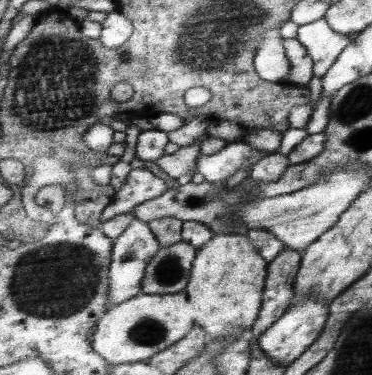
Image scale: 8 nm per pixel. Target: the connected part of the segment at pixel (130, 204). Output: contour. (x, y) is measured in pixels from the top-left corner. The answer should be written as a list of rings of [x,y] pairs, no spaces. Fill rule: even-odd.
[[[130,168],[127,180],[121,185],[121,190],[115,192],[113,201],[106,206],[101,223],[110,221],[120,214],[134,212],[145,201],[164,195],[170,188],[165,179],[160,179],[146,168]]]

